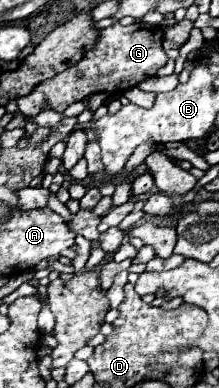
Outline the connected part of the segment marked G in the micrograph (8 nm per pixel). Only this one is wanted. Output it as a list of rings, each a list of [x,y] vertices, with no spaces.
[[[116,22],[114,26],[100,30],[96,44],[92,44],[92,48],[84,52],[84,58],[76,66],[56,74],[50,80],[40,82],[34,88],[34,92],[30,92],[24,98],[18,98],[16,100],[18,112],[30,118],[38,116],[44,100],[52,106],[52,110],[64,112],[70,104],[90,94],[116,92],[116,90],[124,92],[128,88],[138,86],[138,82],[156,76],[158,68],[162,68],[168,62],[168,56],[162,48],[162,36],[164,36],[164,30],[160,26],[152,26],[146,22],[134,22],[130,26],[122,26]]]

